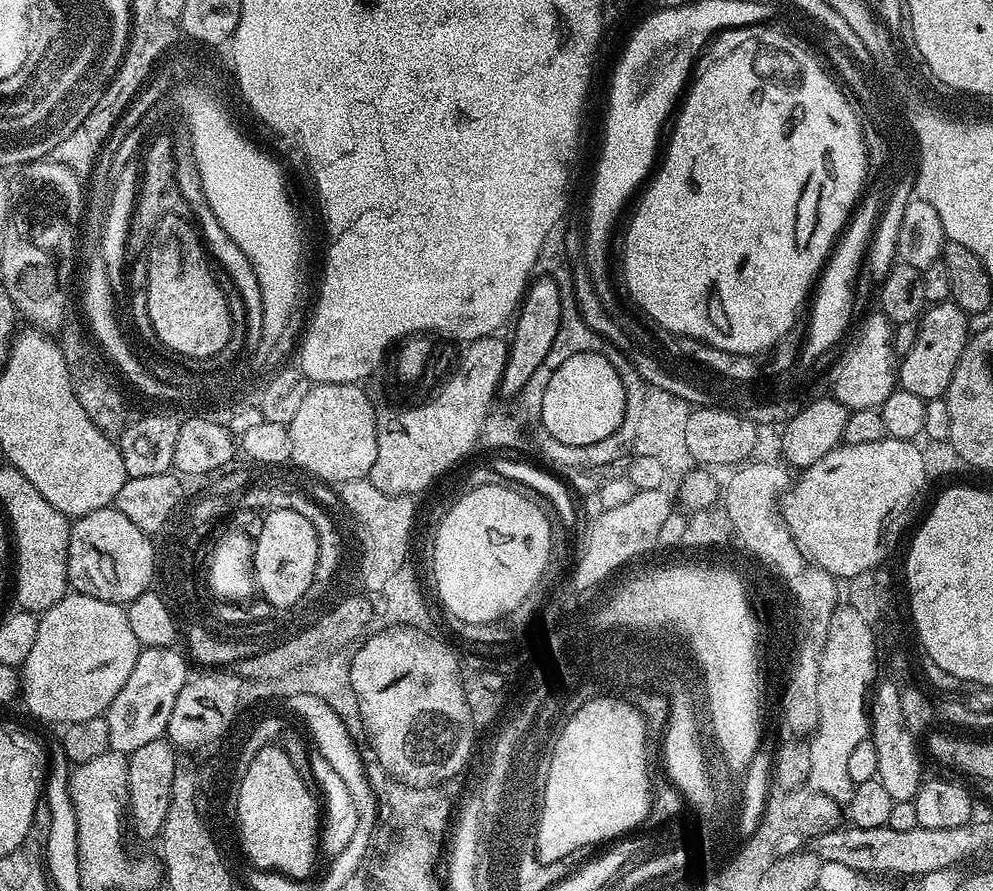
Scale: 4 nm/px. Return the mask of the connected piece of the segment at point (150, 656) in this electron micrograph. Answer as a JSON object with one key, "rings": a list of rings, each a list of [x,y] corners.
{"rings":[[[176,646],[167,648],[141,647],[138,662],[134,666],[134,670],[130,670],[130,678],[126,678],[126,686],[122,686],[122,690],[118,690],[118,698],[114,698],[114,702],[110,702],[106,713],[106,719],[110,726],[111,751],[130,754],[141,746],[146,746],[146,742],[159,740],[167,733],[170,714],[174,714],[174,702],[178,702],[178,694],[182,694],[182,686],[186,686],[190,677],[189,657],[183,651],[180,653],[178,649],[179,647]]]}

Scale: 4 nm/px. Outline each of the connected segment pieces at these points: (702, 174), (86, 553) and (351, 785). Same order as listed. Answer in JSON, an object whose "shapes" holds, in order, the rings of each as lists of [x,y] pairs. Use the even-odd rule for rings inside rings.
{"shapes":[[[[787,31],[780,35],[780,58],[774,58],[774,36],[772,32],[767,32],[767,35],[759,36],[759,39],[748,40],[748,43],[743,44],[743,47],[732,52],[730,56],[727,56],[727,59],[721,59],[719,63],[708,67],[707,71],[699,71],[696,78],[697,80],[694,81],[695,79],[693,79],[690,87],[687,89],[686,95],[688,94],[688,97],[685,100],[683,97],[682,103],[679,105],[678,115],[675,117],[675,120],[677,119],[676,125],[673,126],[672,137],[668,140],[668,149],[665,152],[663,149],[662,159],[659,161],[654,175],[647,181],[643,191],[639,193],[639,196],[641,195],[640,201],[638,201],[639,196],[635,201],[635,204],[637,203],[636,213],[633,214],[632,221],[629,222],[628,229],[624,232],[624,288],[628,291],[629,298],[654,323],[661,324],[668,332],[676,332],[672,334],[675,334],[677,337],[700,341],[704,345],[717,348],[720,351],[736,352],[738,355],[750,356],[760,354],[765,350],[771,349],[773,345],[782,339],[788,330],[798,324],[796,315],[799,314],[800,307],[803,304],[805,307],[806,301],[810,296],[810,293],[808,293],[808,280],[812,280],[812,272],[816,272],[816,264],[820,264],[820,256],[824,256],[824,248],[828,248],[828,240],[832,240],[832,232],[836,232],[836,228],[840,228],[840,220],[844,220],[844,212],[848,212],[848,204],[852,204],[852,196],[856,196],[856,188],[860,188],[860,176],[868,176],[868,144],[865,140],[866,128],[862,123],[861,117],[859,115],[856,117],[856,112],[852,109],[853,101],[851,99],[848,101],[844,97],[844,94],[846,95],[845,89],[840,84],[838,86],[832,81],[832,78],[834,79],[833,73],[831,71],[828,73],[798,41],[792,40],[792,36]]],[[[109,506],[102,510],[94,510],[85,516],[75,517],[68,529],[68,583],[81,596],[93,596],[111,604],[127,606],[138,594],[147,592],[144,584],[151,577],[151,548],[148,548],[149,536],[138,530],[126,514],[122,514]]],[[[293,695],[291,697],[292,708],[308,723],[308,728],[312,731],[311,743],[314,748],[320,751],[318,754],[321,761],[326,761],[334,766],[336,773],[342,777],[342,785],[348,788],[350,802],[357,808],[357,814],[354,817],[355,828],[352,836],[349,838],[349,844],[352,848],[360,848],[369,843],[373,831],[377,824],[377,807],[376,795],[368,781],[364,768],[364,762],[361,760],[361,749],[356,749],[356,744],[352,741],[352,736],[348,733],[346,725],[340,721],[341,713],[327,703],[326,700],[320,700],[314,696]]]]}

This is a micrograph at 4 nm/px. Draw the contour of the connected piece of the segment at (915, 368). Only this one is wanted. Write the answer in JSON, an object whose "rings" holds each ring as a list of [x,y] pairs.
{"rings":[[[951,299],[943,300],[940,304],[931,305],[919,317],[918,325],[920,329],[916,332],[916,337],[912,340],[912,345],[908,348],[908,353],[903,353],[898,364],[898,384],[899,387],[910,390],[910,394],[918,394],[926,402],[938,400],[943,397],[950,386],[950,378],[954,378],[954,370],[958,366],[958,358],[962,358],[962,350],[968,345],[970,331],[968,332],[969,313],[963,312],[957,304],[953,304]]]}

